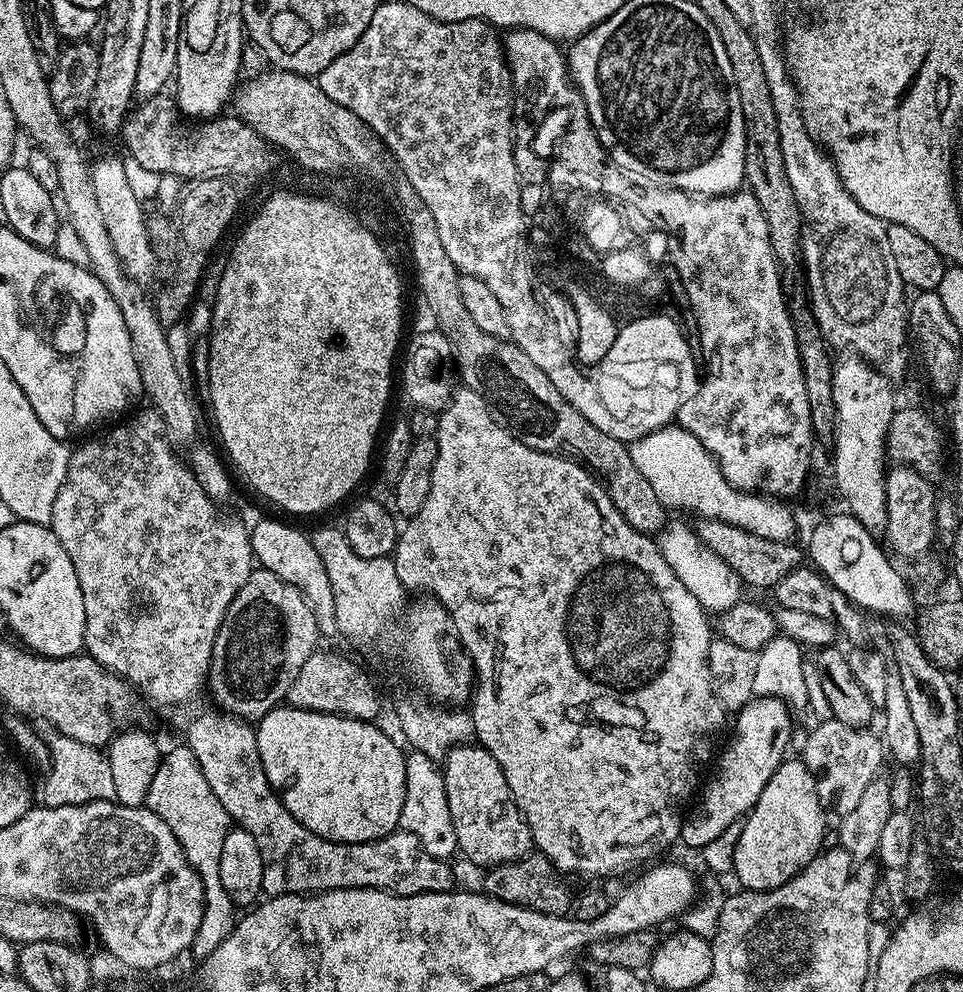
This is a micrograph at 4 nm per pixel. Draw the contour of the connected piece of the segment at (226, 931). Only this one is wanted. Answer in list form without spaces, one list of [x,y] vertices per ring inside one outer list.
[[[186,746],[179,747],[173,752],[163,753],[154,774],[154,782],[150,784],[146,806],[158,818],[162,818],[162,822],[166,822],[166,826],[176,835],[186,858],[204,883],[202,926],[198,926],[198,934],[196,941],[192,943],[191,951],[207,954],[214,951],[230,935],[238,919],[237,905],[232,903],[230,894],[226,894],[218,874],[222,842],[228,833],[230,821],[222,802],[214,798],[214,790],[210,790],[210,782],[206,782],[194,754]]]

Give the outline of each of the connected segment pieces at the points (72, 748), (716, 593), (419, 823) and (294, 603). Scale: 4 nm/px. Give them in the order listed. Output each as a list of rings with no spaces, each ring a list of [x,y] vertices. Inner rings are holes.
[[[51,726],[41,727],[38,733],[46,743],[51,755],[48,766],[50,770],[42,786],[43,800],[41,801],[45,807],[88,805],[94,801],[115,801],[115,783],[110,762],[101,749],[77,742],[74,738],[68,738]]]
[[[674,516],[667,521],[667,524],[657,533],[657,548],[670,566],[678,580],[682,582],[686,590],[697,598],[699,604],[705,611],[712,614],[719,614],[732,609],[734,605],[741,603],[743,583],[733,573],[728,564],[722,562],[717,555],[714,555],[697,538],[695,529],[686,524],[685,519]],[[680,519],[680,520],[678,520]]]
[[[415,750],[404,757],[406,762],[406,798],[402,802],[400,828],[414,834],[422,842],[422,850],[439,860],[451,861],[458,852],[458,834],[454,834],[454,822],[450,818],[450,806],[446,802],[444,773],[437,761]]]
[[[257,567],[242,586],[242,590],[238,590],[238,594],[230,602],[222,626],[214,638],[214,654],[206,685],[211,703],[227,715],[259,722],[270,709],[277,707],[287,697],[294,678],[298,678],[302,665],[306,663],[306,658],[317,651],[316,640],[320,639],[315,616],[303,593],[270,570]]]

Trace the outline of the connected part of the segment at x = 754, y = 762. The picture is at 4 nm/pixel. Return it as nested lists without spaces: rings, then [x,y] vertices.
[[[759,696],[741,708],[735,713],[736,729],[732,732],[732,741],[724,748],[724,753],[720,756],[720,761],[716,764],[716,769],[712,772],[712,777],[703,785],[702,791],[699,793],[698,799],[691,805],[690,811],[687,813],[686,819],[680,825],[679,843],[685,844],[688,848],[696,848],[703,850],[707,844],[714,842],[714,838],[718,838],[718,834],[722,834],[727,828],[733,827],[741,818],[748,815],[752,808],[758,802],[758,798],[762,794],[762,790],[766,786],[766,782],[770,782],[770,778],[774,774],[774,770],[778,770],[778,766],[786,759],[784,752],[788,748],[788,743],[792,740],[792,716],[783,700],[772,696]]]

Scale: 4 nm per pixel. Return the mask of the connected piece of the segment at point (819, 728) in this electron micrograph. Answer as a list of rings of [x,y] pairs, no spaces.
[[[837,720],[819,722],[814,728],[807,736],[800,756],[815,778],[820,804],[841,816],[858,806],[863,791],[877,779],[886,750],[883,741],[867,729],[848,727]]]

